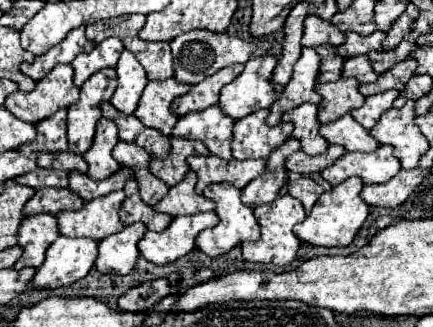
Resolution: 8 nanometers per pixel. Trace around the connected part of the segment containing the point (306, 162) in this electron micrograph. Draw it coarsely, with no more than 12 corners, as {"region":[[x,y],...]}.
{"region":[[334,144],[324,154],[298,150],[288,156],[288,172],[322,172],[346,150]]}

